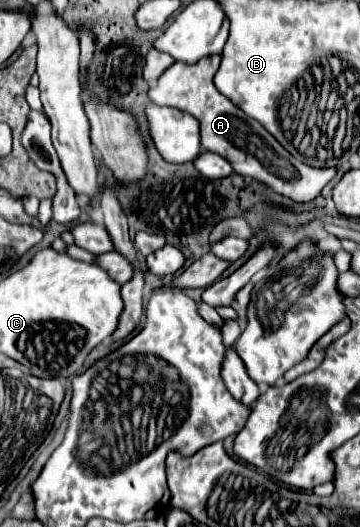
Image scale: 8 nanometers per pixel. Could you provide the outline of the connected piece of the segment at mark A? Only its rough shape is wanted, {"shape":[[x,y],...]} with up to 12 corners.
{"shape":[[218,54],[174,62],[148,90],[190,112],[202,148],[296,202],[338,166],[296,160],[212,84]]}

